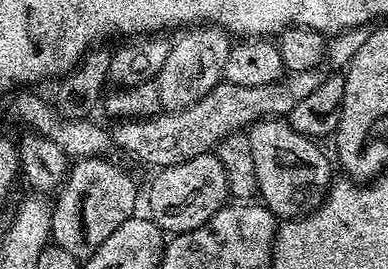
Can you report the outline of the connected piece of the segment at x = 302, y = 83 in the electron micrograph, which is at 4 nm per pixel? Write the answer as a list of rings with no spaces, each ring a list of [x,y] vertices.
[[[357,25],[333,34],[326,42],[326,59],[324,64],[312,67],[310,71],[286,73],[276,83],[266,83],[264,87],[240,87],[228,80],[223,80],[204,99],[192,103],[183,109],[171,109],[155,113],[153,117],[141,119],[122,119],[113,126],[114,144],[120,150],[139,157],[146,165],[154,165],[158,169],[167,169],[173,165],[184,163],[188,159],[196,159],[196,155],[217,150],[219,143],[228,135],[249,130],[251,125],[267,119],[289,118],[292,107],[296,103],[308,99],[320,83],[324,83],[330,71],[345,70],[350,60],[360,47],[367,42],[371,32],[370,25]]]

